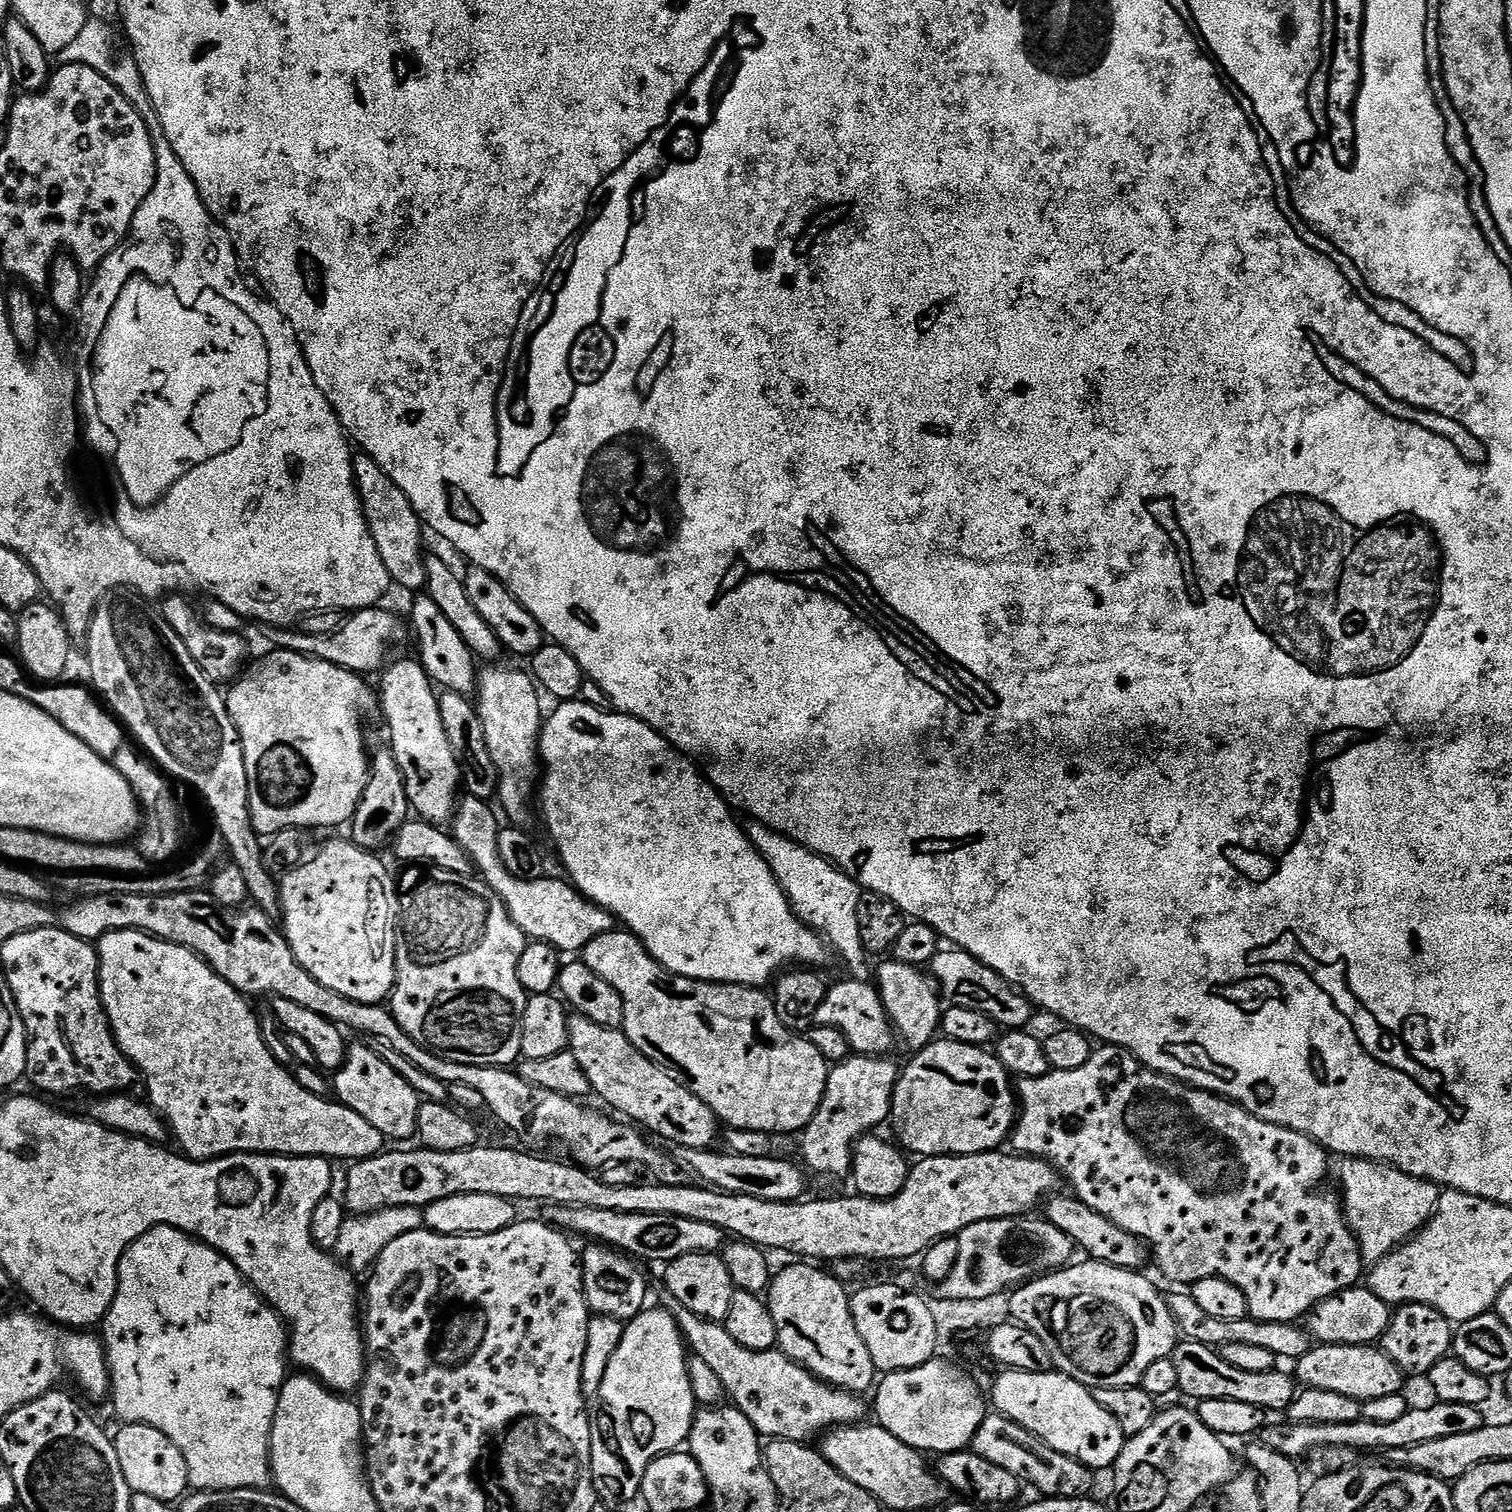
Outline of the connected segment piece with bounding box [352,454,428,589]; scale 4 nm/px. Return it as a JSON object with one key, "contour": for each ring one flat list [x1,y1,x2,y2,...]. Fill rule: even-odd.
{"contour":[[363,454,352,457,352,473,356,479,356,493,360,496,360,505,368,523,370,534,374,538,374,546,378,546,378,554,382,558,382,566,390,574,393,585,401,584,404,588,423,589,427,585,426,551,424,540,420,537,422,521,414,510,410,498,398,490,398,486,384,473,382,466,374,462,374,458]]}

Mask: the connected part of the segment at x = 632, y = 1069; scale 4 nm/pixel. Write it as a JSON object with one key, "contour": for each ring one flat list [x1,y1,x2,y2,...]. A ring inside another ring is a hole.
{"contour":[[569,1015,568,1048,578,1058,586,1078,590,1078,592,1092,600,1095,609,1109,617,1108,621,1117,643,1126,653,1137,669,1140,669,1145,677,1148,711,1149,715,1145,712,1143,716,1140,718,1121,710,1106,648,1060,621,1029,598,1026,584,1016]]}

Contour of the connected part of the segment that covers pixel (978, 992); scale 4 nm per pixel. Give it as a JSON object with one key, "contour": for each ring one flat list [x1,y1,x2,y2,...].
{"contour":[[948,950,937,951,930,963,930,975,943,999,953,1008,978,1010,986,1014,996,1025,1004,1030,1024,1030,1032,1020,1034,1005,1019,988,1007,984,990,966,986,966,969,952]]}

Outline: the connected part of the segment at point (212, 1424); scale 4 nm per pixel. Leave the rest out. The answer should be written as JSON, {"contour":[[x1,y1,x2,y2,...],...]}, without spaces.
{"contour":[[157,1224,157,1225,156,1225,156,1227,155,1227,155,1228,151,1228,151,1229,150,1229,150,1230,149,1230,149,1231,148,1231,148,1232,147,1232,147,1233,146,1233,146,1234,142,1234,142,1235,141,1235,141,1236,140,1236,140,1237,139,1237,139,1238,138,1238,138,1239,136,1239,136,1241,134,1241,134,1243,133,1243,133,1244,131,1244,131,1246,130,1246,130,1247,128,1247,128,1248,126,1248,126,1249,124,1249,124,1257,123,1257,123,1258,121,1258,121,1260,120,1260,120,1266,119,1266,119,1268,117,1268,117,1269,116,1269,116,1293,115,1293,115,1294,114,1294,114,1302,113,1302,113,1303,112,1303,112,1305,111,1305,111,1306,110,1306,110,1310,109,1310,109,1311,108,1311,108,1315,107,1315,107,1316,105,1316,105,1317,104,1317,104,1319,103,1319,103,1321,102,1321,102,1329,103,1329,103,1328,104,1328,104,1336,103,1336,103,1335,102,1335,102,1343,103,1343,103,1345,104,1345,104,1357,105,1357,105,1358,106,1358,106,1359,108,1359,108,1374,109,1374,109,1377,110,1377,110,1401,111,1401,111,1400,112,1400,112,1404,113,1404,113,1406,114,1406,114,1407,116,1407,116,1412,117,1412,117,1414,118,1414,118,1415,120,1415,120,1416,121,1416,121,1417,120,1417,120,1418,119,1418,119,1419,120,1419,120,1420,121,1420,121,1421,124,1421,124,1422,127,1422,127,1423,129,1423,129,1424,145,1424,145,1425,146,1425,146,1426,154,1426,154,1430,162,1430,162,1434,166,1434,166,1438,170,1438,170,1442,174,1442,174,1446,178,1446,178,1447,179,1447,179,1448,180,1448,180,1449,181,1449,181,1450,182,1450,182,1458,186,1458,186,1466,187,1466,187,1467,188,1467,188,1483,189,1483,189,1485,191,1485,191,1487,192,1487,192,1488,193,1488,193,1489,196,1489,196,1490,203,1490,203,1491,206,1491,206,1492,229,1492,229,1491,230,1491,230,1490,234,1490,234,1489,235,1489,235,1488,259,1488,259,1489,261,1489,261,1490,264,1490,264,1489,267,1489,267,1488,268,1488,268,1487,269,1487,269,1484,270,1484,270,1453,271,1453,271,1450,272,1450,272,1423,273,1423,273,1422,274,1422,274,1418,275,1418,275,1417,276,1417,276,1407,277,1407,277,1406,278,1406,278,1398,279,1398,279,1397,280,1397,280,1388,281,1388,281,1386,282,1386,282,1385,284,1385,284,1382,285,1382,285,1379,286,1379,286,1371,285,1371,285,1372,284,1372,284,1360,285,1360,285,1364,286,1364,286,1357,287,1357,287,1356,288,1356,288,1337,289,1337,289,1335,290,1335,290,1332,289,1332,289,1329,288,1329,288,1328,287,1328,287,1327,286,1327,286,1325,285,1325,285,1323,284,1323,284,1321,283,1321,283,1320,281,1320,281,1319,280,1319,280,1316,279,1316,279,1314,277,1314,277,1312,276,1312,276,1311,275,1311,275,1310,274,1310,274,1309,273,1309,273,1308,272,1308,272,1307,270,1307,270,1305,269,1305,269,1304,267,1304,267,1302,266,1302,266,1301,265,1301,265,1300,264,1300,264,1299,262,1299,262,1297,260,1297,260,1295,259,1295,259,1294,258,1294,258,1293,257,1293,257,1292,256,1292,256,1290,255,1290,255,1288,253,1288,253,1287,252,1287,252,1285,251,1285,251,1284,249,1284,249,1283,248,1283,248,1281,247,1281,247,1280,245,1280,245,1279,244,1279,244,1275,243,1275,243,1274,241,1274,241,1272,239,1272,239,1271,238,1271,238,1269,236,1269,236,1267,235,1267,235,1266,234,1266,234,1262,230,1262,230,1261,229,1261,229,1260,227,1260,227,1259,226,1259,226,1258,225,1258,225,1257,224,1257,224,1256,223,1256,223,1254,221,1254,221,1252,220,1252,220,1251,218,1251,218,1249,217,1249,217,1248,212,1248,212,1247,210,1247,210,1246,209,1246,209,1244,204,1244,204,1243,203,1243,203,1242,202,1242,202,1241,201,1241,201,1240,197,1240,197,1239,196,1239,196,1237,195,1237,195,1236,189,1236,189,1235,188,1235,188,1233,187,1233,187,1232,183,1232,183,1231,182,1231,182,1230,178,1230,178,1229,177,1229,177,1228,171,1228,171,1226,170,1226,170,1225,169,1225,169,1224]]}

